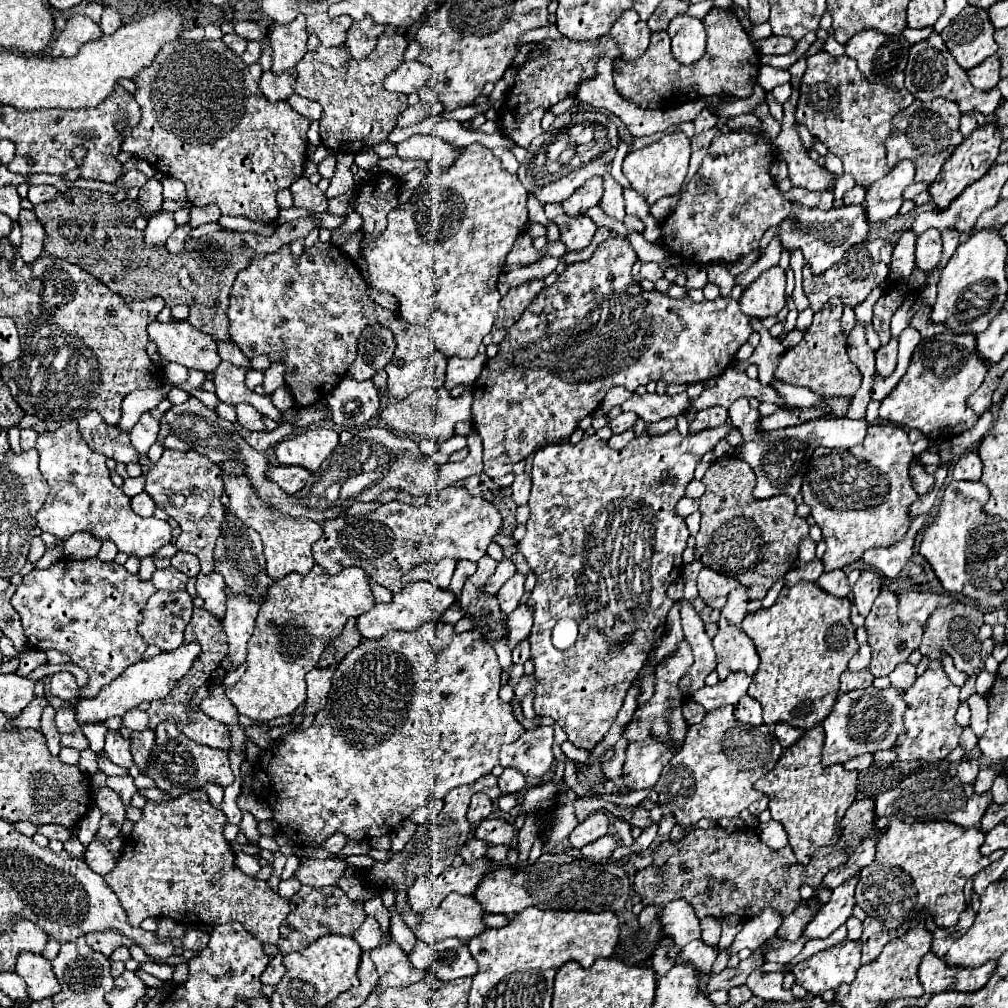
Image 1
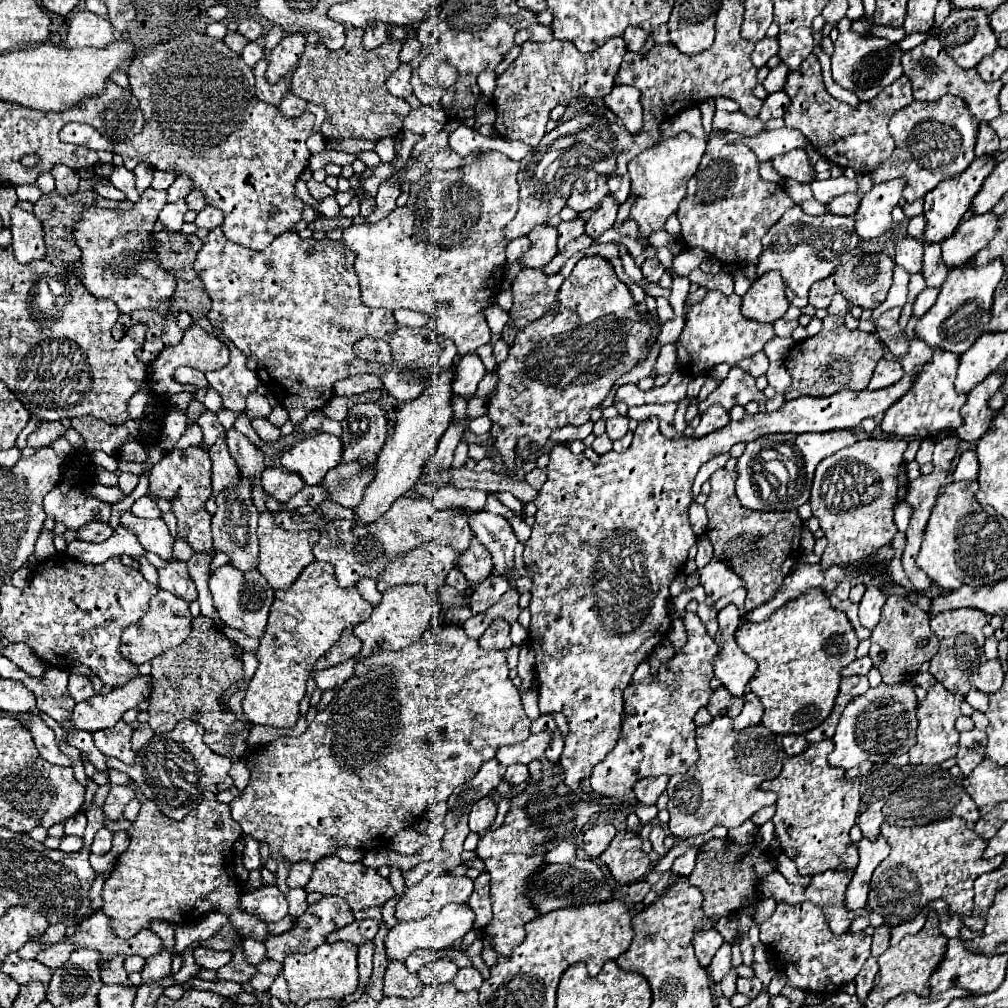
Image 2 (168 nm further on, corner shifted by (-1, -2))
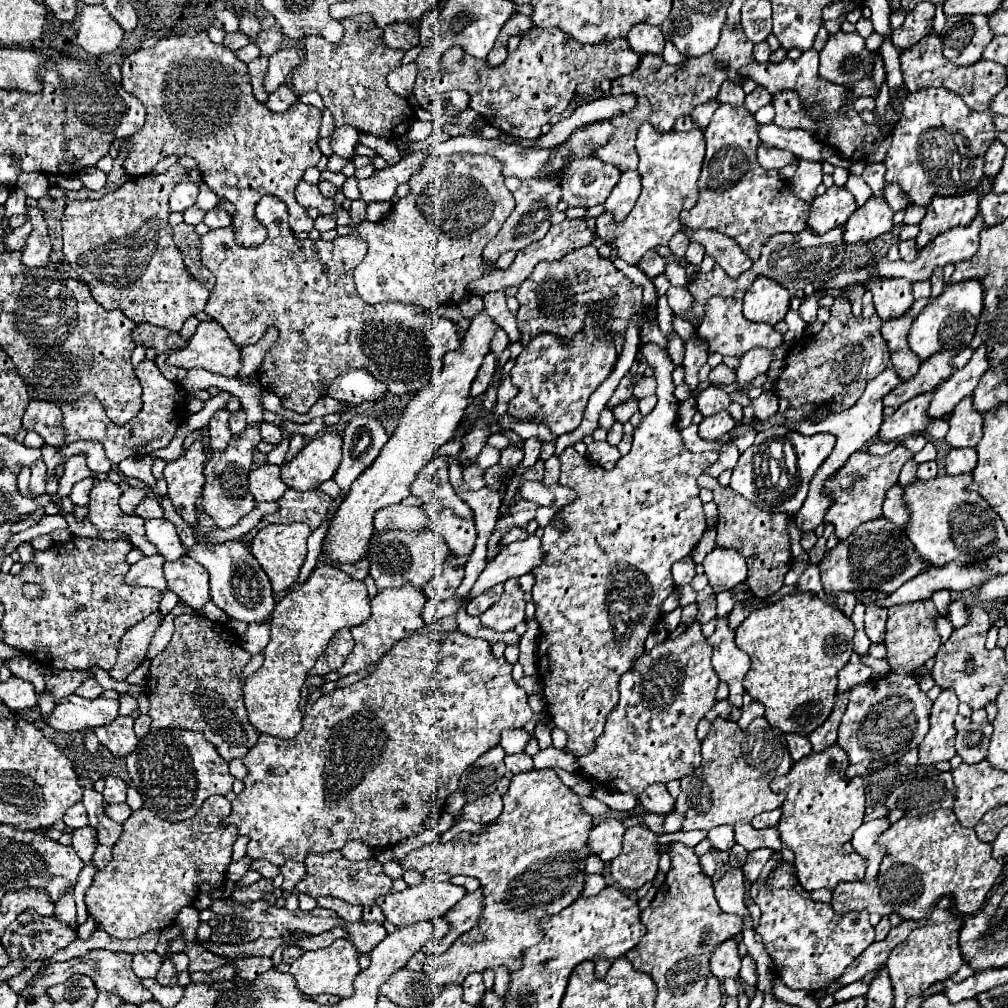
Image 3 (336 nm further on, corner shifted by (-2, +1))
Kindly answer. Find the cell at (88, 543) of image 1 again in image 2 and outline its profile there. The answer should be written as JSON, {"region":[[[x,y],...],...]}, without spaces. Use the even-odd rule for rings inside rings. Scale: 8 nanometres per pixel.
{"region":[[[93,519],[91,523],[87,523],[87,525],[83,525],[83,527],[79,529],[77,539],[89,541],[89,543],[103,543],[103,541],[107,541],[111,535],[113,535],[113,529],[111,529],[109,523],[103,523],[103,521],[99,521],[99,519]]]}

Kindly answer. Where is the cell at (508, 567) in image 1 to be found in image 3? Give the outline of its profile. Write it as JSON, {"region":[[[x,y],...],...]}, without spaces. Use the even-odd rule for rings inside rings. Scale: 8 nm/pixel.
{"region":[[[496,584],[496,586],[490,588],[488,592],[484,592],[484,594],[476,596],[476,598],[472,598],[470,604],[468,604],[468,608],[466,608],[466,612],[472,614],[472,616],[480,616],[482,612],[486,612],[492,604],[496,604],[496,602],[500,600],[502,592],[504,592],[504,584]]]}

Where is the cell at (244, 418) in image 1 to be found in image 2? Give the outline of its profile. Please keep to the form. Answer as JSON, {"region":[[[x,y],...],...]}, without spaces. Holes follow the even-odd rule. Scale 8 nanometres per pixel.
{"region":[[[255,419],[251,425],[263,441],[273,443],[273,441],[279,441],[279,437],[281,437],[281,431],[277,427],[273,427],[267,419]]]}

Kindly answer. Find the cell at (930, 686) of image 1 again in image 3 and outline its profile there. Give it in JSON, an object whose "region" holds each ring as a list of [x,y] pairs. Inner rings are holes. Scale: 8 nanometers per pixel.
{"region":[[[942,690],[936,698],[932,712],[930,712],[930,730],[924,742],[918,746],[920,750],[920,764],[936,764],[942,760],[950,760],[956,756],[954,748],[954,716],[958,714],[958,698],[952,690]]]}

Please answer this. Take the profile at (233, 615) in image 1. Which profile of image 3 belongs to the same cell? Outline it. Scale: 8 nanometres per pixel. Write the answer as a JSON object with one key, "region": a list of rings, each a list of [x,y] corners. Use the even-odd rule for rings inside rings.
{"region":[[[240,540],[224,542],[218,546],[208,544],[196,544],[188,552],[198,564],[202,564],[210,574],[210,596],[216,606],[220,606],[230,618],[242,620],[242,622],[266,622],[274,608],[274,592],[272,584],[262,570],[262,566],[252,556],[250,548],[244,546]]]}

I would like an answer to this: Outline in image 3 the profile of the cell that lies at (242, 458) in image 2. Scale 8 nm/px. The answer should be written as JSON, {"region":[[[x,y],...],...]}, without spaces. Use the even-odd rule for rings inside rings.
{"region":[[[240,410],[240,412],[236,412],[236,414],[230,416],[230,432],[238,436],[244,430],[246,430],[246,416],[244,416],[244,410]]]}

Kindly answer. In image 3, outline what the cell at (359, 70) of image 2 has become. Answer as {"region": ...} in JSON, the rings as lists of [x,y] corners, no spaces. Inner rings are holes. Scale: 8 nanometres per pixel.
{"region":[[[370,16],[344,20],[344,38],[340,44],[328,44],[320,36],[304,38],[304,60],[296,66],[292,84],[298,94],[318,92],[324,106],[332,112],[336,126],[350,124],[358,132],[380,138],[402,138],[416,120],[408,100],[396,96],[386,86],[386,76],[400,66],[404,50],[392,50],[382,44],[382,30],[372,24]]]}

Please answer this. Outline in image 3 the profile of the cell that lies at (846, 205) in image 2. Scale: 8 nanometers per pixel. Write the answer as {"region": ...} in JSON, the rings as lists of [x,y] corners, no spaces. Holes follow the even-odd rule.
{"region":[[[830,186],[822,196],[816,196],[812,200],[808,228],[824,234],[834,226],[844,226],[856,208],[858,204],[848,190],[840,186]]]}

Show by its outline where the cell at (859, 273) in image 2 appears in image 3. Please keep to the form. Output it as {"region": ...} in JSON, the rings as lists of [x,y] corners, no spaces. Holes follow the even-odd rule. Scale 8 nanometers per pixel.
{"region":[[[870,276],[864,284],[864,290],[872,292],[876,312],[882,320],[890,320],[902,316],[910,310],[912,298],[912,282],[904,278],[880,278]]]}

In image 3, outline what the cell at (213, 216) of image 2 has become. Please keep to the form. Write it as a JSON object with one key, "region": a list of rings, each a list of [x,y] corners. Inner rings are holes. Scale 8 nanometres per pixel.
{"region":[[[214,208],[210,212],[206,212],[204,216],[204,224],[210,226],[210,228],[224,228],[224,226],[230,226],[230,214],[222,208]]]}

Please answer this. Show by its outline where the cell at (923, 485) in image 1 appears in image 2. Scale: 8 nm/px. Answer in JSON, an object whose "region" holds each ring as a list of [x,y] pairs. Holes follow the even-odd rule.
{"region":[[[935,471],[931,475],[919,475],[915,481],[909,483],[909,491],[907,491],[907,499],[905,499],[905,503],[909,507],[913,507],[913,515],[911,515],[909,527],[905,531],[907,543],[905,543],[901,561],[903,561],[903,569],[905,569],[907,577],[921,593],[927,593],[931,589],[933,579],[917,567],[915,557],[917,557],[921,541],[923,541],[923,531],[925,531],[929,513],[937,501],[939,491],[943,489],[945,481],[947,481],[947,473],[941,473],[941,471]]]}

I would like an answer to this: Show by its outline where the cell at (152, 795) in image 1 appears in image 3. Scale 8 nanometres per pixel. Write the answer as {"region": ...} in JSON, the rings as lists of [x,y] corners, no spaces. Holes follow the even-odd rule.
{"region":[[[108,776],[102,796],[104,796],[106,804],[120,804],[120,802],[124,802],[126,800],[126,782],[116,778],[116,776]]]}

